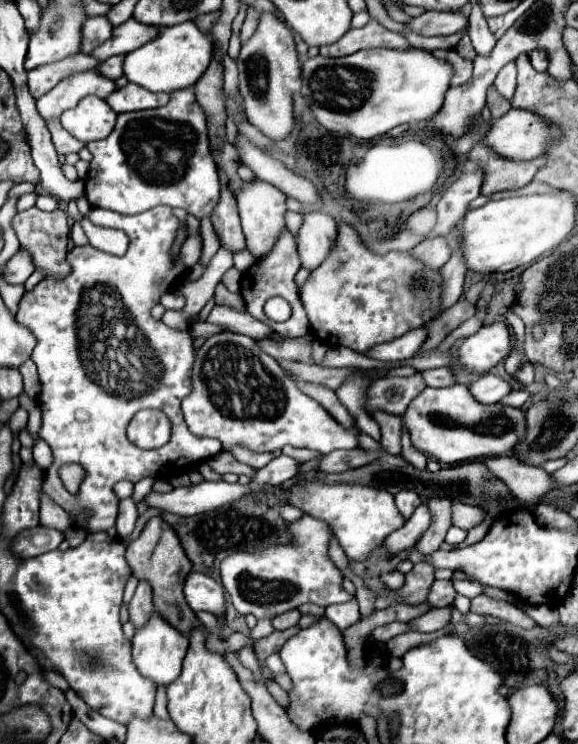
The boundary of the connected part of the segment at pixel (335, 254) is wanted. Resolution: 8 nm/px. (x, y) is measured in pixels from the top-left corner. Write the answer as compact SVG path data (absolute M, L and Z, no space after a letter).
M341 225L339 243L335 245L335 251L331 251L331 259L327 259L323 267L315 269L309 275L299 295L309 315L311 327L317 331L315 335L319 341L327 345L343 345L343 347L349 347L351 351L371 351L375 345L397 339L405 335L409 329L423 325L425 313L431 307L429 295L433 295L433 311L437 315L439 271L427 271L427 267L421 267L421 263L415 263L415 259L411 259L407 253L387 253L385 257L373 255L363 247L363 243L359 241L359 235L351 225Z

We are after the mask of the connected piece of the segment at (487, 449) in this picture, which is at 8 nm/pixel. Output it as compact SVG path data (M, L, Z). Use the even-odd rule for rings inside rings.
M457 383L447 389L423 389L407 407L403 423L417 451L439 463L455 465L495 455L509 455L525 435L525 413L505 405L481 405L471 397L465 385Z

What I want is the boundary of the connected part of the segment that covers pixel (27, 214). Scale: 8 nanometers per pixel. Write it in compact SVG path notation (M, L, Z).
M31 207L13 217L13 229L21 241L21 247L31 251L35 267L45 269L47 277L67 275L69 267L65 261L65 253L67 253L67 241L69 241L69 219L63 209L55 209L47 213L47 211L39 211L37 207Z

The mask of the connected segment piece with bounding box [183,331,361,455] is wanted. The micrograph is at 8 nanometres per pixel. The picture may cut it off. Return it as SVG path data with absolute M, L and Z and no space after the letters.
M221 331L211 335L203 347L197 349L195 365L193 365L193 393L183 399L183 415L191 433L201 437L215 437L221 441L223 451L233 445L243 445L255 453L283 449L285 445L305 447L319 451L323 455L335 449L351 449L359 445L359 427L343 427L337 423L327 411L311 397L307 397L293 379L285 375L271 355L267 355L255 339L231 331Z

